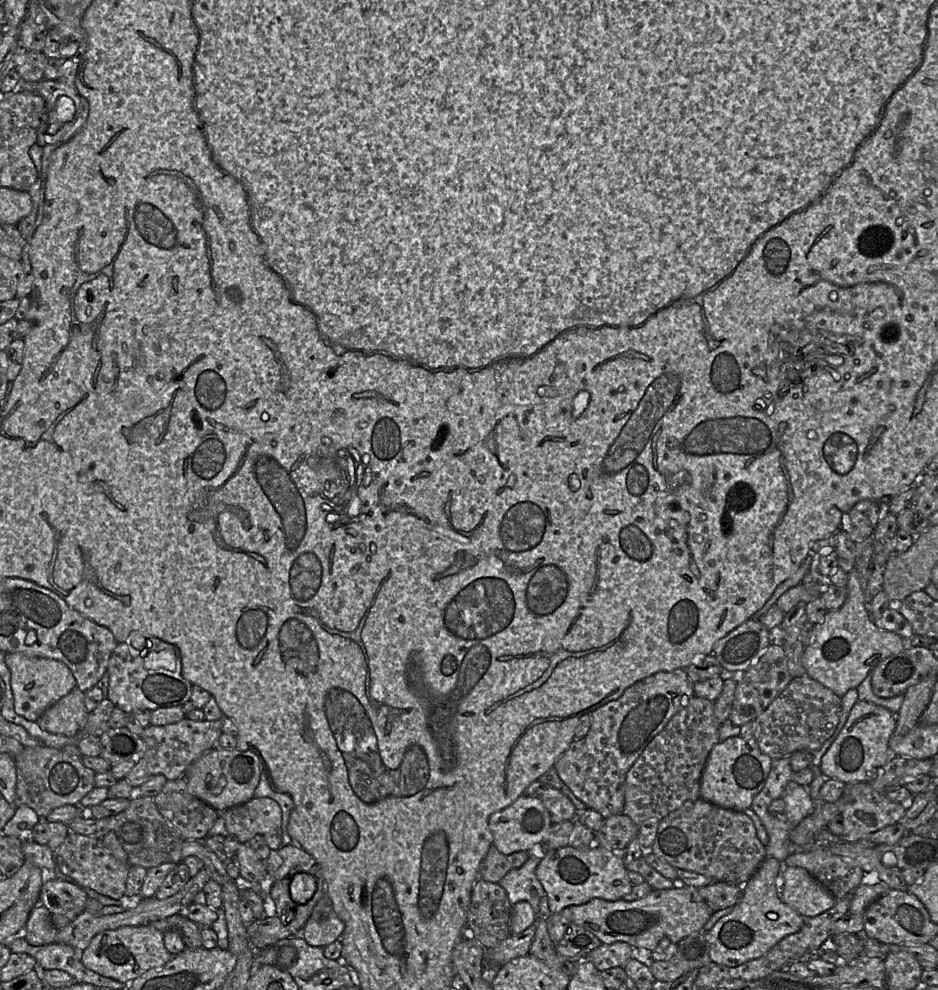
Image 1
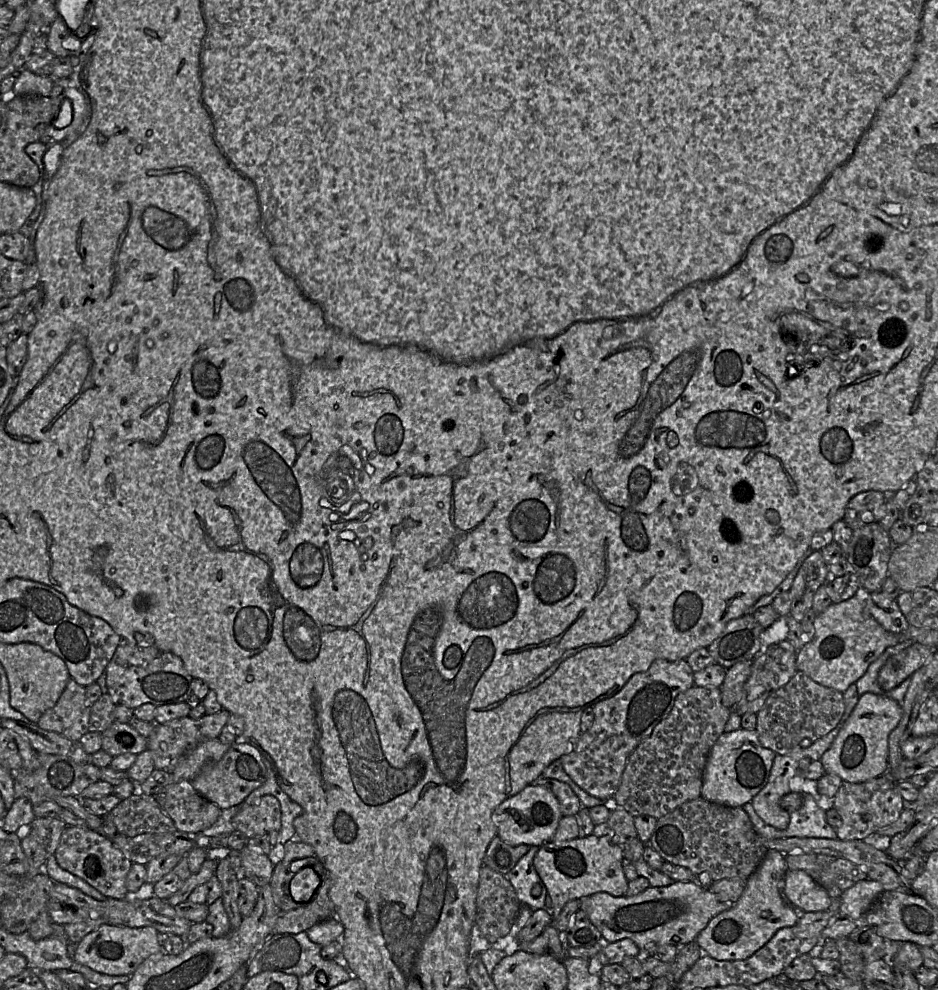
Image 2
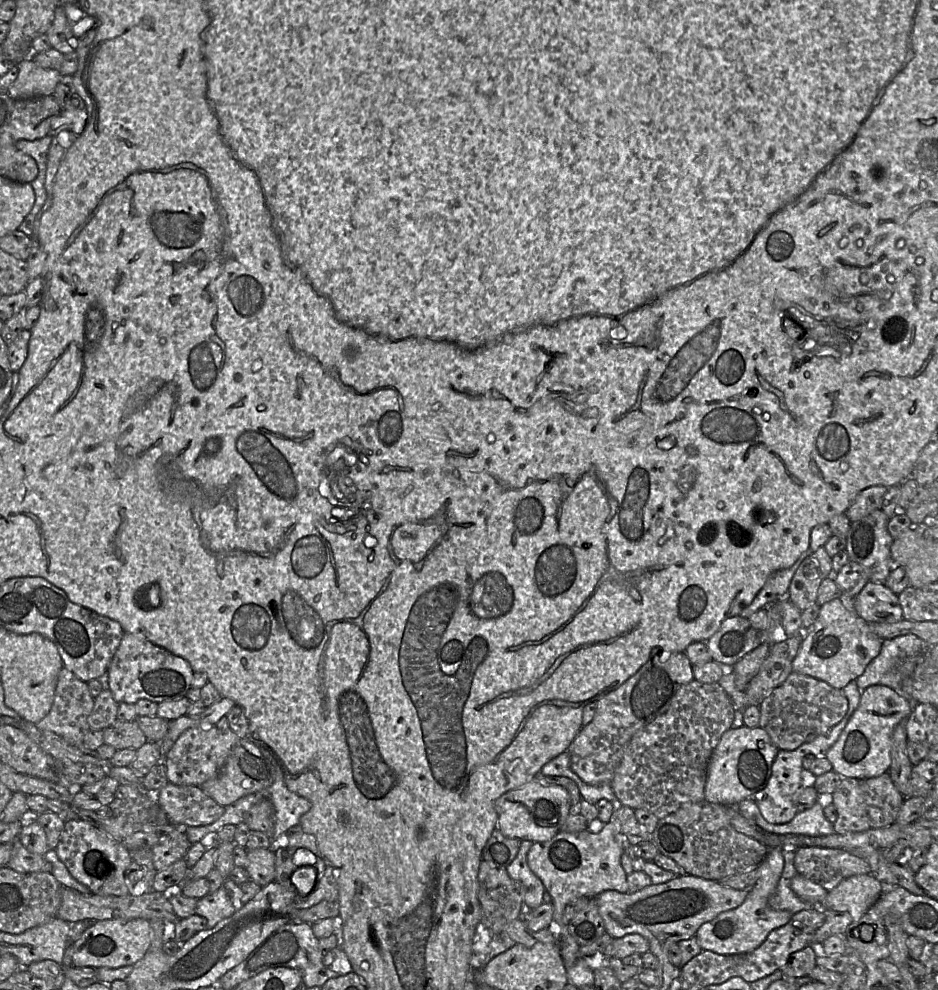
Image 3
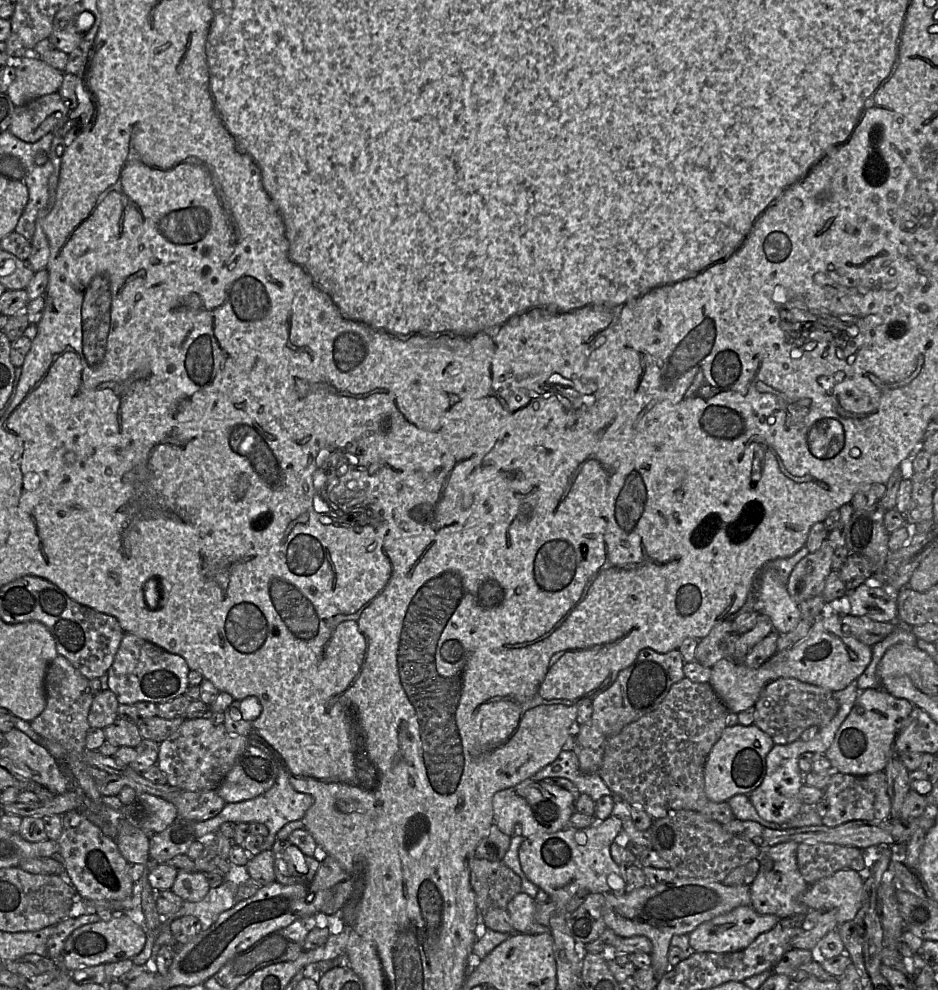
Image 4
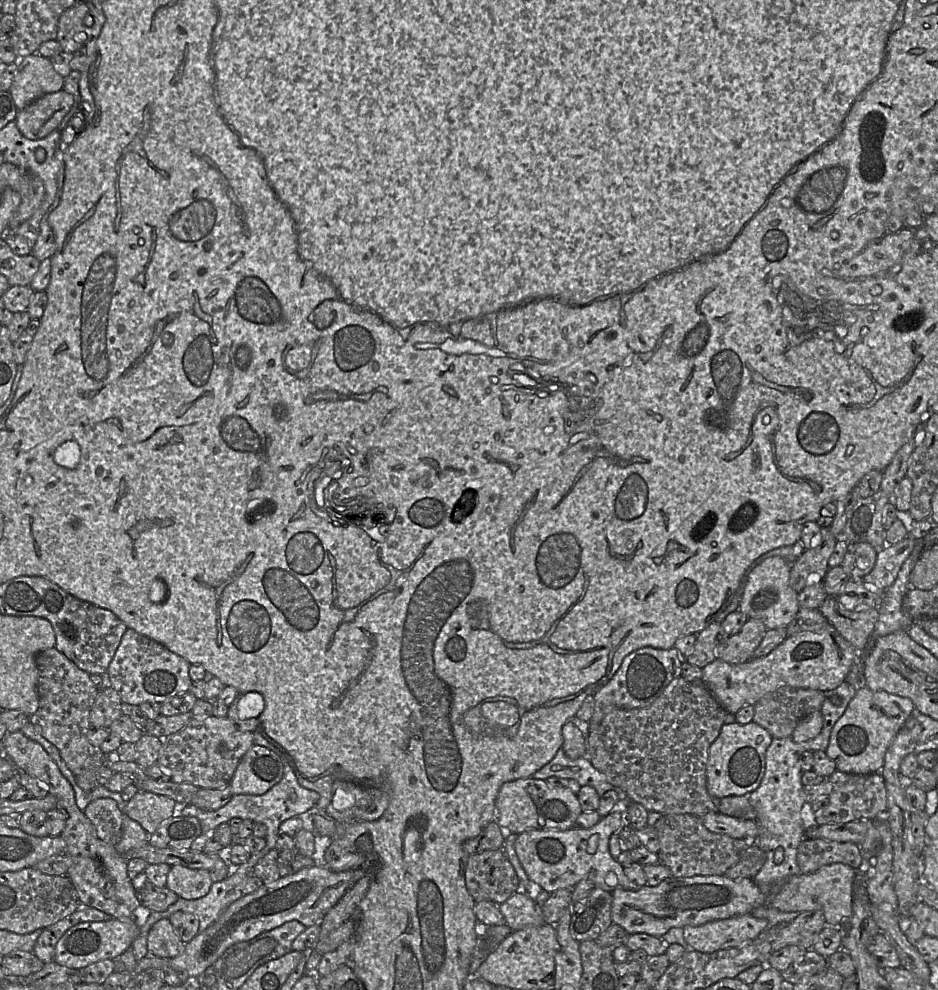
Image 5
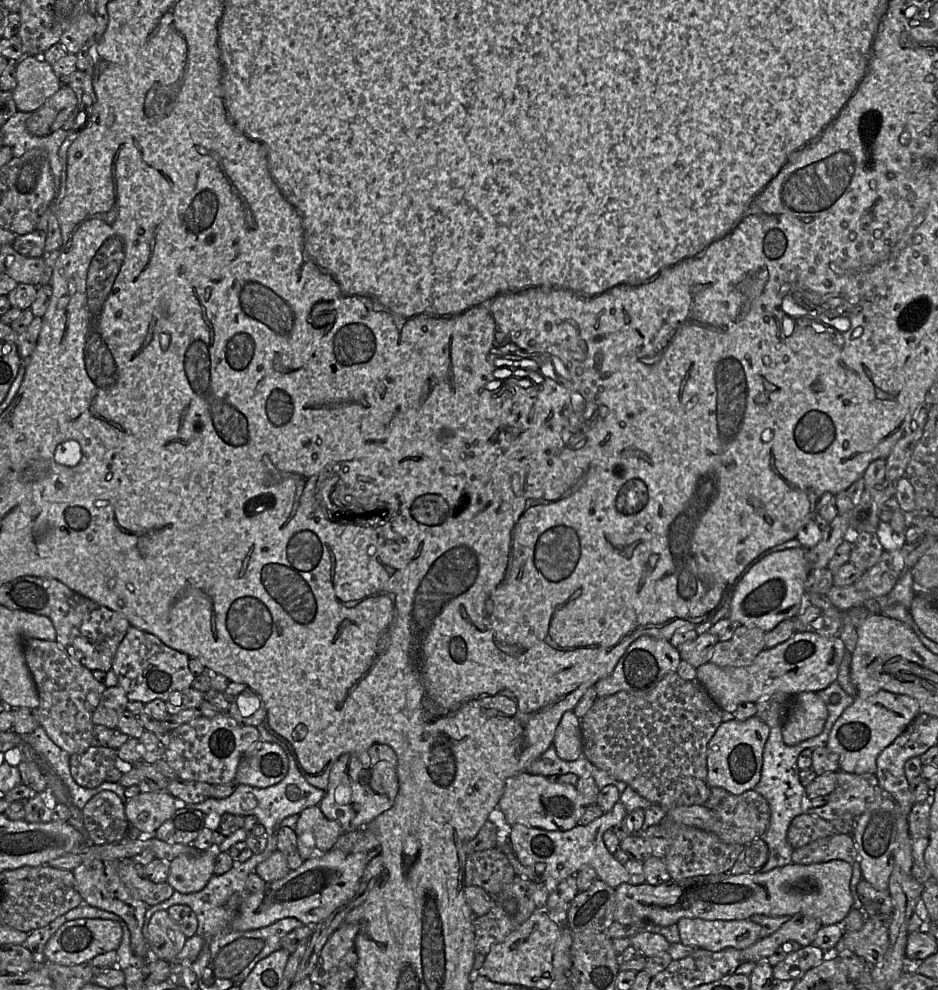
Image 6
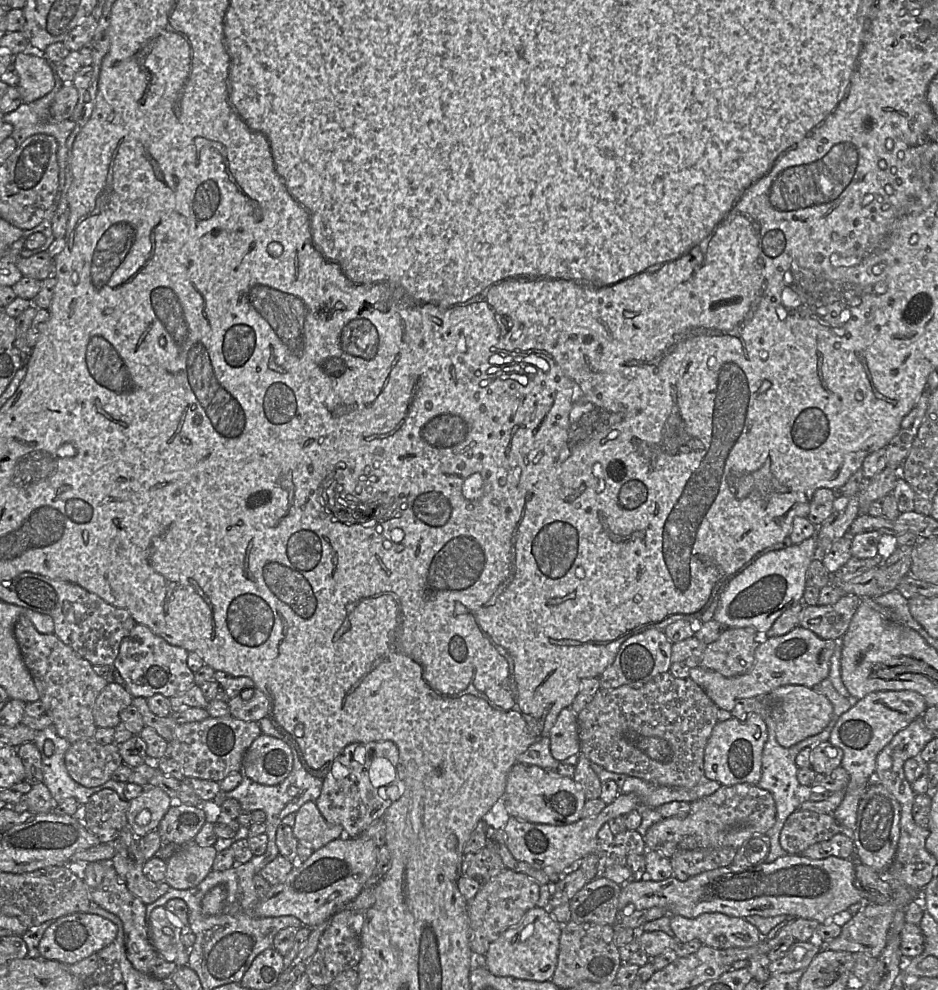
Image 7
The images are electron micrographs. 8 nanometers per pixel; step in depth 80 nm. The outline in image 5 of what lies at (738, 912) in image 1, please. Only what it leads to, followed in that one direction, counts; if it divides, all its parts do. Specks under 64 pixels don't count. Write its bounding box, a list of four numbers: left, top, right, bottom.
[683,914,769,953]

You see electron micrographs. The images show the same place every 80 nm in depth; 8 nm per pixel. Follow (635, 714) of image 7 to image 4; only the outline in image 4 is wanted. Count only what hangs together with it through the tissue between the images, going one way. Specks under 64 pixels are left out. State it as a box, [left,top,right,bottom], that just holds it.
[598,677,736,825]

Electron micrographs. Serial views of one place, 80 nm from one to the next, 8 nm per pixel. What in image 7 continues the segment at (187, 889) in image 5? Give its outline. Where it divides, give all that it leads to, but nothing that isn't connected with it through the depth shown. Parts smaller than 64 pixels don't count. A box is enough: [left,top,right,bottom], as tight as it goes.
[165,840,216,890]

